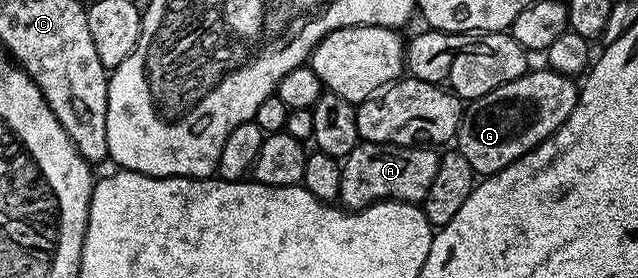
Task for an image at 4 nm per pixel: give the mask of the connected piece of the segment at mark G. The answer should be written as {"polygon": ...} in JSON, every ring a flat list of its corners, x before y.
{"polygon":[[550,69,542,70,528,70,527,74,517,77,517,81,509,81,485,93,485,97,472,99,466,104,463,120,459,123,457,150,463,154,465,161,469,161,469,165,473,165,476,176,496,175,532,151,538,143,551,138,551,134,567,120,569,113,573,113,579,100,580,84,570,75,562,75]]}

